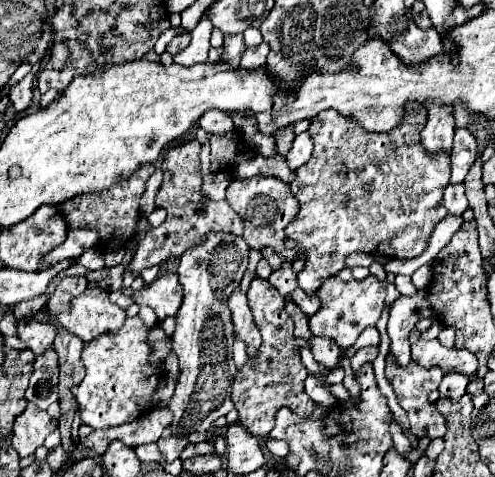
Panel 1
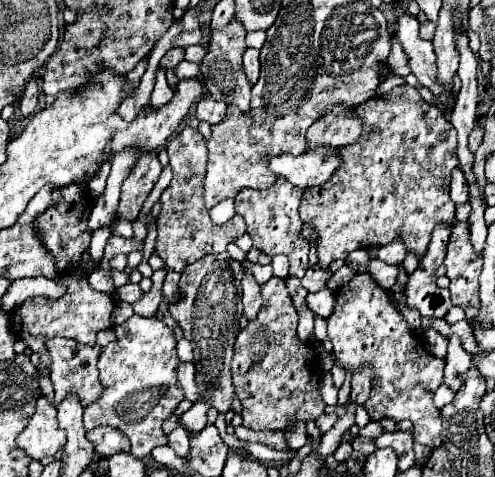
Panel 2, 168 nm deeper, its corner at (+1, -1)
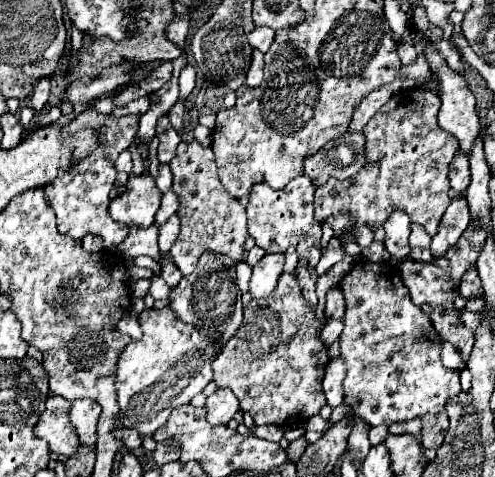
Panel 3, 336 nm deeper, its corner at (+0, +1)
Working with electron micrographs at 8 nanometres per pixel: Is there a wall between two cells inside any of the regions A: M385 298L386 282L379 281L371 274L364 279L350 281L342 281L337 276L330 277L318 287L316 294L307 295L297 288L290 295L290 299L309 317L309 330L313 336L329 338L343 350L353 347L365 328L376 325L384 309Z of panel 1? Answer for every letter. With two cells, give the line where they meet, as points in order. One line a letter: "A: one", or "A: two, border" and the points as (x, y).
A: two, border (316, 294), (321, 305), (309, 317)

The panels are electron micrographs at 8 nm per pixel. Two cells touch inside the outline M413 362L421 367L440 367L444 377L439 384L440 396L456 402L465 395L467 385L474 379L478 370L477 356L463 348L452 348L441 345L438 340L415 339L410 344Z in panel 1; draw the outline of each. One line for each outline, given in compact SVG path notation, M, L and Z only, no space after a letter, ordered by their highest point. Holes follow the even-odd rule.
M415 339L410 344L413 362L421 367L440 367L444 373L458 371L474 379L478 370L477 356L463 348L452 348L441 345L438 340Z
M458 371L444 373L444 377L438 387L439 394L440 396L451 399L452 402L456 402L465 395L465 389L467 389L470 381L470 377L462 375L462 373L458 373Z

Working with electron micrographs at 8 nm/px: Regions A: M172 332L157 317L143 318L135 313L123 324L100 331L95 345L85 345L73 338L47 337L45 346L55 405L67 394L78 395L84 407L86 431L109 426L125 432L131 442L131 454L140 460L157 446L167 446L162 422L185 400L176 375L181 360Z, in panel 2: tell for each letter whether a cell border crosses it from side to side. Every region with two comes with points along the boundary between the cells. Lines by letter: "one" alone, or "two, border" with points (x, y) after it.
A: two, border (113, 329), (113, 338), (104, 344), (96, 355), (100, 395), (84, 407)

